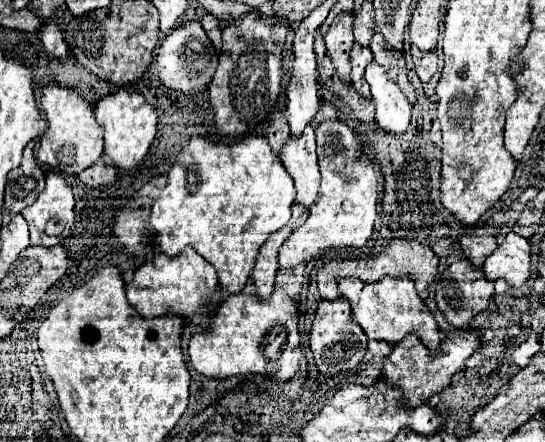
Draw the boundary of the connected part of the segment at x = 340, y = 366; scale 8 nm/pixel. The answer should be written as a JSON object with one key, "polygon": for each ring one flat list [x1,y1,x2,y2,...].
{"polygon":[[339,296,335,300,322,299,319,302,311,328,311,352,317,370,327,376,343,376,347,374,347,370,363,362,363,356,367,352,367,336,351,318,351,306,345,296]]}

